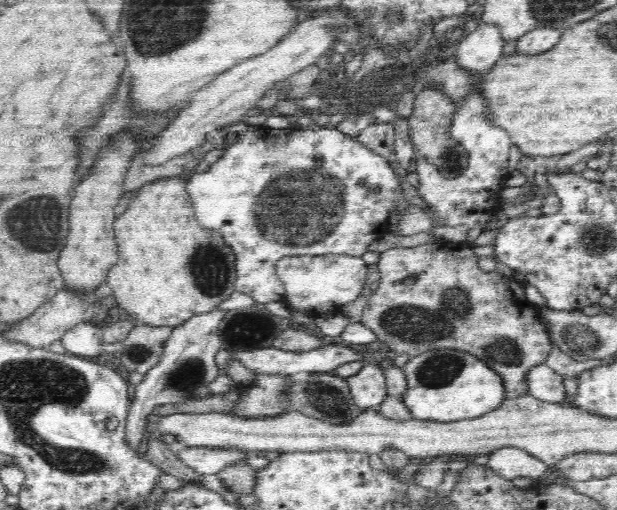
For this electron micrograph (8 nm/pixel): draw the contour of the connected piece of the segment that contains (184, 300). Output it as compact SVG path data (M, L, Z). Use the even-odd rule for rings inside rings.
M186 172L181 176L169 177L163 180L151 181L150 183L143 184L141 189L137 192L132 200L129 202L126 210L116 217L114 221L114 236L119 248L118 260L115 265L111 266L109 273L106 276L106 282L113 290L113 297L115 297L118 306L125 310L126 313L134 317L137 323L147 324L152 326L169 326L174 328L176 325L182 324L187 321L191 316L207 313L215 310L215 307L222 301L225 301L231 293L236 289L234 286L236 280L236 259L233 250L225 244L223 236L215 230L207 230L199 224L195 219L195 210L191 203L191 198L187 193L186 185L188 183L190 172Z

